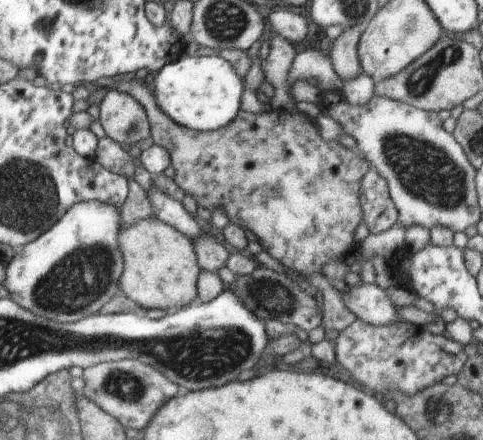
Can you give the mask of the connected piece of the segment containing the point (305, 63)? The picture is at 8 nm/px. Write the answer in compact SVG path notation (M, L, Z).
M317 48L302 49L295 56L286 81L289 82L291 88L295 80L312 80L312 78L318 81L317 86L321 92L327 90L336 92L343 88L343 82L335 73L328 52Z

